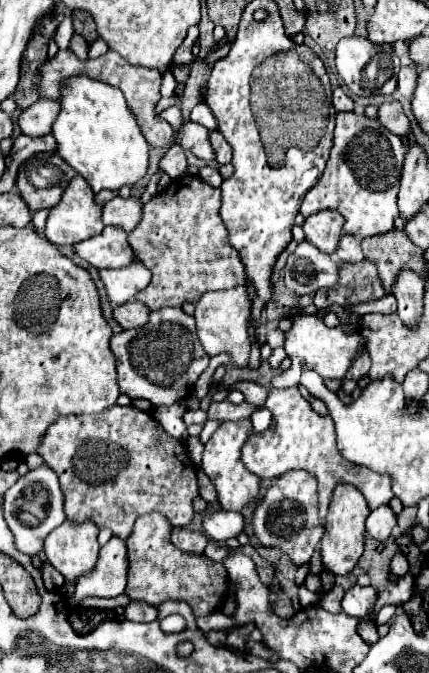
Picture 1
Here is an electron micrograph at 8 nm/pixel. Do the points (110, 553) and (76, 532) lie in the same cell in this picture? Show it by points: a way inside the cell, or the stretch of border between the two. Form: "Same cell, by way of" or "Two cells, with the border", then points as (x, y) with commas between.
Two cells, with the border (75, 582), (83, 574), (87, 573), (88, 571), (91, 571), (92, 567), (95, 567), (96, 561), (98, 560), (99, 550), (101, 547)

